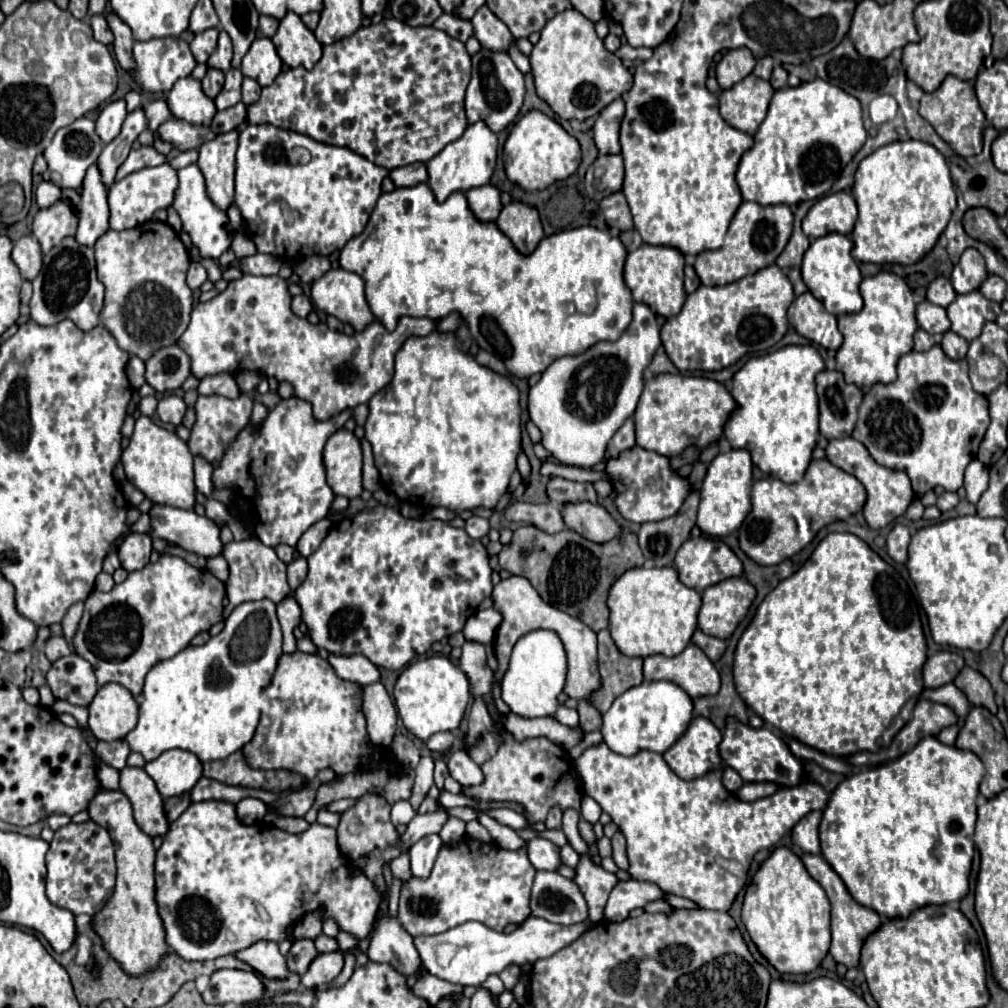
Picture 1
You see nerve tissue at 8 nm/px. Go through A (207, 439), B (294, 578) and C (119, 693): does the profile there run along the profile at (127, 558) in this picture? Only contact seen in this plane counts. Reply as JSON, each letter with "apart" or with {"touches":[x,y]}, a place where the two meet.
{"A":"apart","B":"apart","C":"apart"}

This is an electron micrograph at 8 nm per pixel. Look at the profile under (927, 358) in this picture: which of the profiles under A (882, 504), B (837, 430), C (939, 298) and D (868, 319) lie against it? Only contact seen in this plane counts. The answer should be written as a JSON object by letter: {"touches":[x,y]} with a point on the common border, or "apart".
{"A":{"touches":[885,465]},"B":{"touches":[857,412]},"C":"apart","D":{"touches":[896,373]}}

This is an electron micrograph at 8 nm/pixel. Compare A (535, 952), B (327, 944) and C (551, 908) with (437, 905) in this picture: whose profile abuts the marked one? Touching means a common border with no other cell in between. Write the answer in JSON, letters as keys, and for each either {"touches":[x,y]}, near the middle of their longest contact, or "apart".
{"A":{"touches":[460,925]},"B":"apart","C":{"touches":[530,892]}}

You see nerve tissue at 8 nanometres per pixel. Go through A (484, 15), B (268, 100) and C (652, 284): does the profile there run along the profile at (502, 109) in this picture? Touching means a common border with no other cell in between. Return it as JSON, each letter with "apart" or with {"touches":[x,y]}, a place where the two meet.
{"A":{"touches":[494,48]},"B":{"touches":[465,91]},"C":"apart"}

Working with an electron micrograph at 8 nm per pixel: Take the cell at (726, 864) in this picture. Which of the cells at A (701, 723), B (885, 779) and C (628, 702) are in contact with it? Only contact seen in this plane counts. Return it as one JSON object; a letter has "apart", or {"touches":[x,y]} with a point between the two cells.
{"A":{"touches":[682,777]},"B":{"touches":[826,802]},"C":{"touches":[630,755]}}

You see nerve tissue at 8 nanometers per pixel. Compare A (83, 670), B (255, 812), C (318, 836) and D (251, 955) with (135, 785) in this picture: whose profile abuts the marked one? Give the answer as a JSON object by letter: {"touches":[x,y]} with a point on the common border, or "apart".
{"A":"apart","B":"apart","C":{"touches":[166,831]},"D":"apart"}

